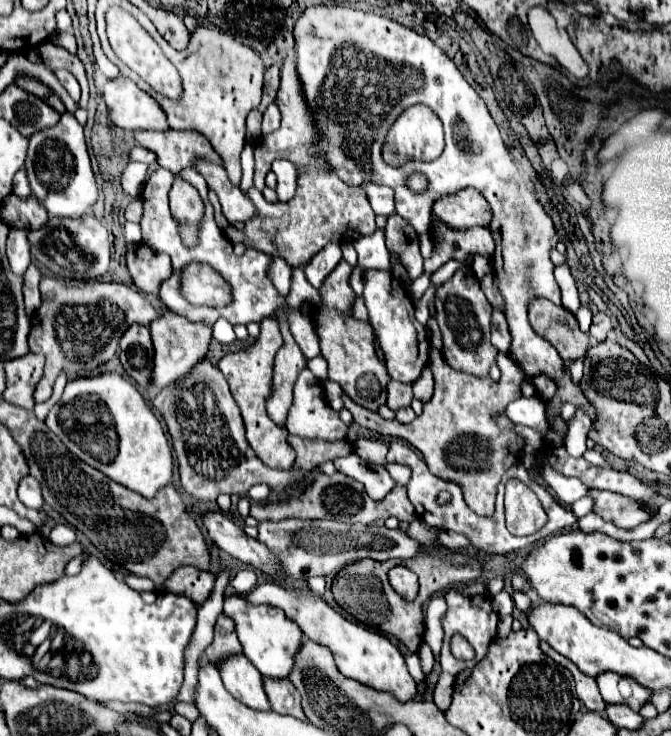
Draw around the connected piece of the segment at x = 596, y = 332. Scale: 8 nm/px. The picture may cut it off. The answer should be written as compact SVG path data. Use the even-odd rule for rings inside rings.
M597 312L593 316L593 324L591 324L591 336L593 336L593 340L603 342L607 338L607 334L611 332L611 328L613 328L613 324L611 324L611 318L607 314Z

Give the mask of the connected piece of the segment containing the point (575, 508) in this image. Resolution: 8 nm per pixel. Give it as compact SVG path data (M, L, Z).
M583 496L572 504L571 510L578 518L581 518L593 511L593 504L594 502L589 500L589 496Z

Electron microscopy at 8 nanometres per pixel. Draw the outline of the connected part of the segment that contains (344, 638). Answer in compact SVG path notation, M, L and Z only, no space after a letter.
M265 582L265 584L257 586L253 592L249 592L247 600L251 604L269 604L269 606L277 606L277 608L285 610L285 614L291 620L297 620L297 624L301 626L301 630L307 638L317 640L319 644L325 644L333 652L337 668L345 676L349 676L365 686L371 686L375 690L389 692L399 702L407 702L417 694L417 682L411 678L403 654L399 652L397 646L391 644L391 640L387 636L368 630L361 624L353 624L353 622L345 620L339 612L335 612L329 604L325 604L313 592L301 594L297 590L279 586L275 582Z

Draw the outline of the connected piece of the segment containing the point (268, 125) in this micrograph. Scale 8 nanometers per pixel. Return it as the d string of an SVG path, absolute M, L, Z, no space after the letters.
M271 104L263 114L261 132L268 135L281 126L281 112L277 110L277 104Z

